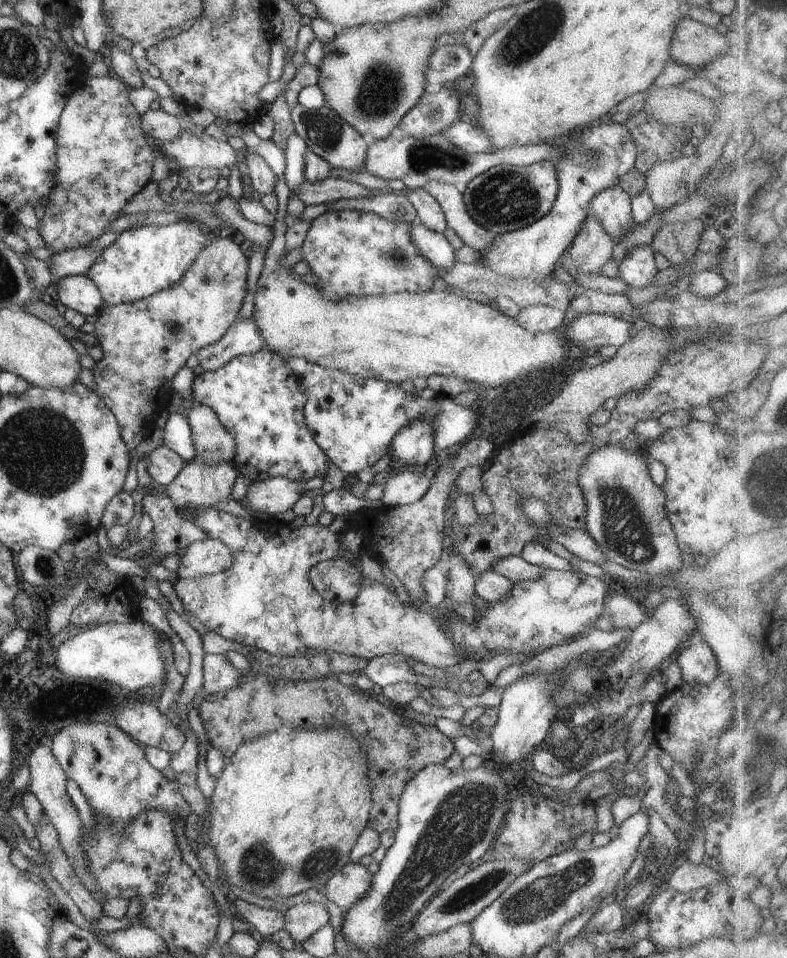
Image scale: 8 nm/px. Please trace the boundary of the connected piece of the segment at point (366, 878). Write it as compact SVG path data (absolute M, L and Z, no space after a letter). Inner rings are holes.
M348 862L333 878L326 882L322 894L346 912L358 899L368 894L374 876L360 863Z

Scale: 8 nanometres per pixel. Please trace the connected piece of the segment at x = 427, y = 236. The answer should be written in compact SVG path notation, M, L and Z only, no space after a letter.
M422 224L412 225L412 244L416 244L416 250L420 250L436 269L448 270L458 262L456 250L444 234L433 232Z

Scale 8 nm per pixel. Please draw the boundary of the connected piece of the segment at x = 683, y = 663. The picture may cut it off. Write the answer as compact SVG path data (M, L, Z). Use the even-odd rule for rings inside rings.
M705 642L694 644L680 652L678 666L684 682L706 686L712 684L719 674L719 667L714 652Z

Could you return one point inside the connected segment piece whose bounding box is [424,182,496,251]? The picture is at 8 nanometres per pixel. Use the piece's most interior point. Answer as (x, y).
(450, 199)

